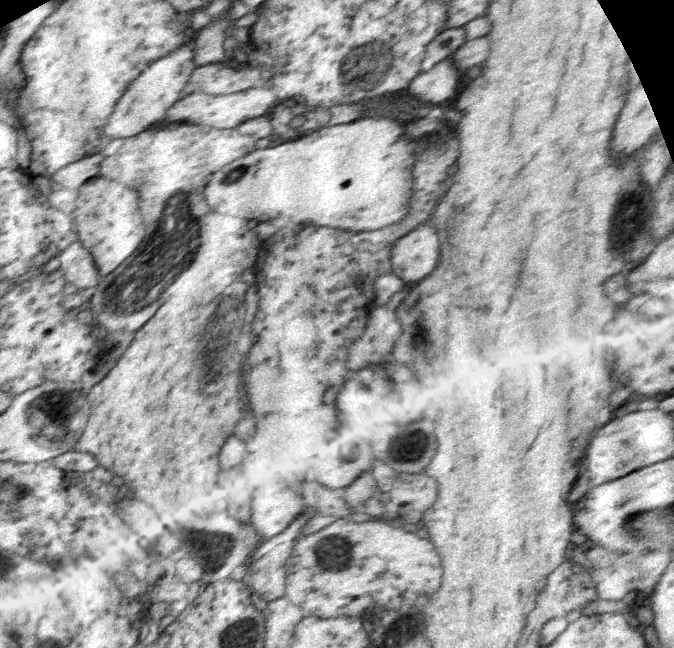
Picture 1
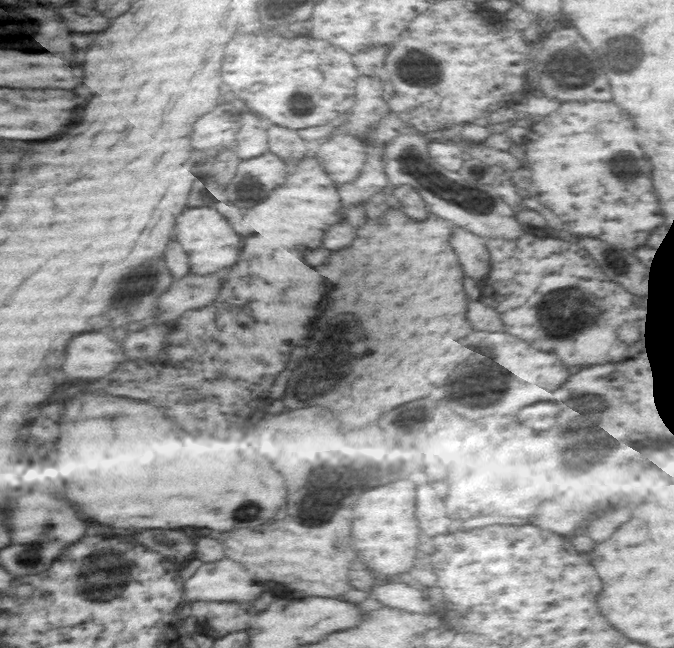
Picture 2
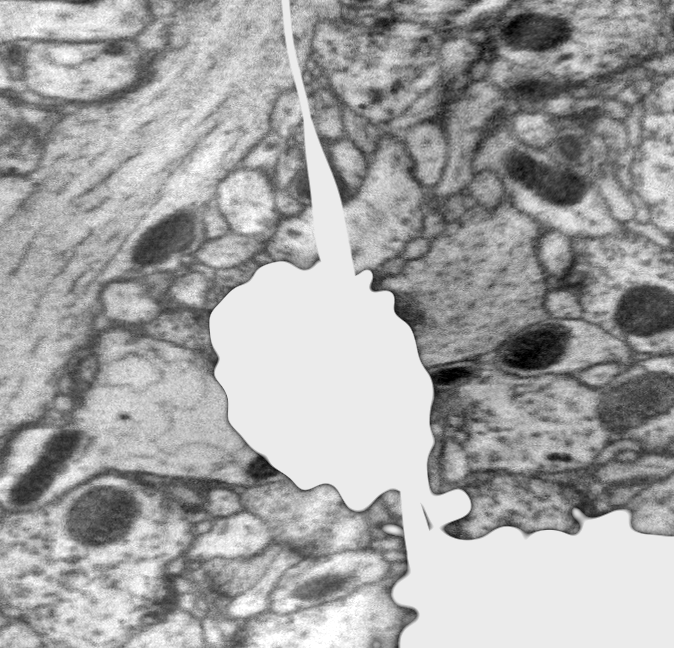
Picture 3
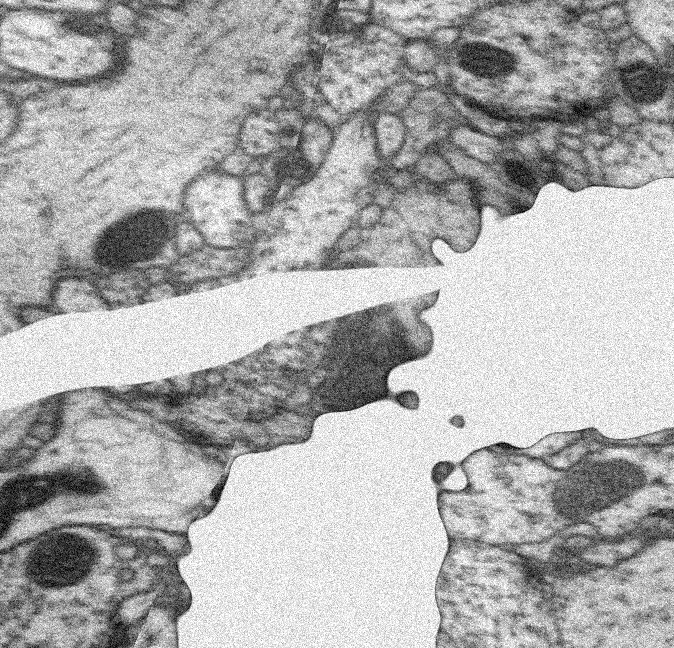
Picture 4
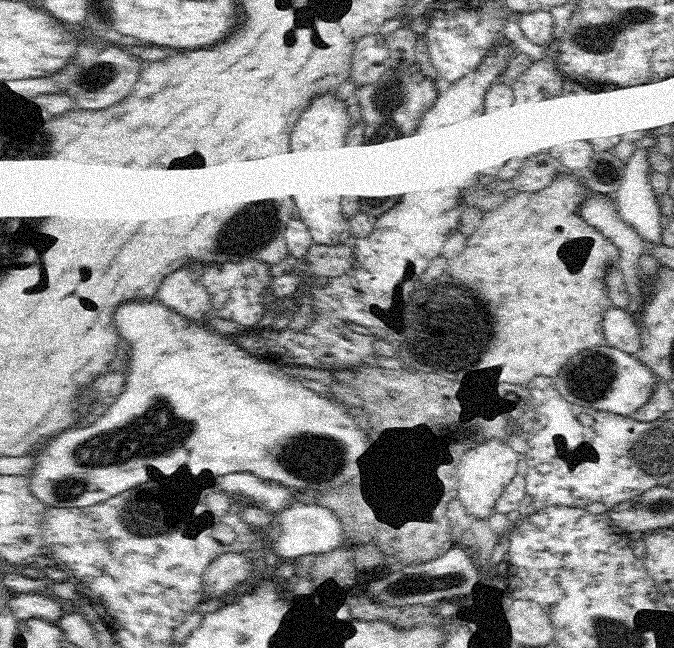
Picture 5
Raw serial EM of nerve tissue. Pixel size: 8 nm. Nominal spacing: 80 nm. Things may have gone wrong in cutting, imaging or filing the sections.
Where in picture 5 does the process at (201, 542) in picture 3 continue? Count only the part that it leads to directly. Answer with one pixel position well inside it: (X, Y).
(307, 530)

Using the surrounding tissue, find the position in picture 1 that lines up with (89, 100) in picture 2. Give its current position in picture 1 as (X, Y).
(567, 487)

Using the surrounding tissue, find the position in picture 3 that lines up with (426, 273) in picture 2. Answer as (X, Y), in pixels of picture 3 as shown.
(491, 273)

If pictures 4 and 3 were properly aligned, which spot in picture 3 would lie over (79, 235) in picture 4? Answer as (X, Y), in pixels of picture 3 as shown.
(123, 237)

